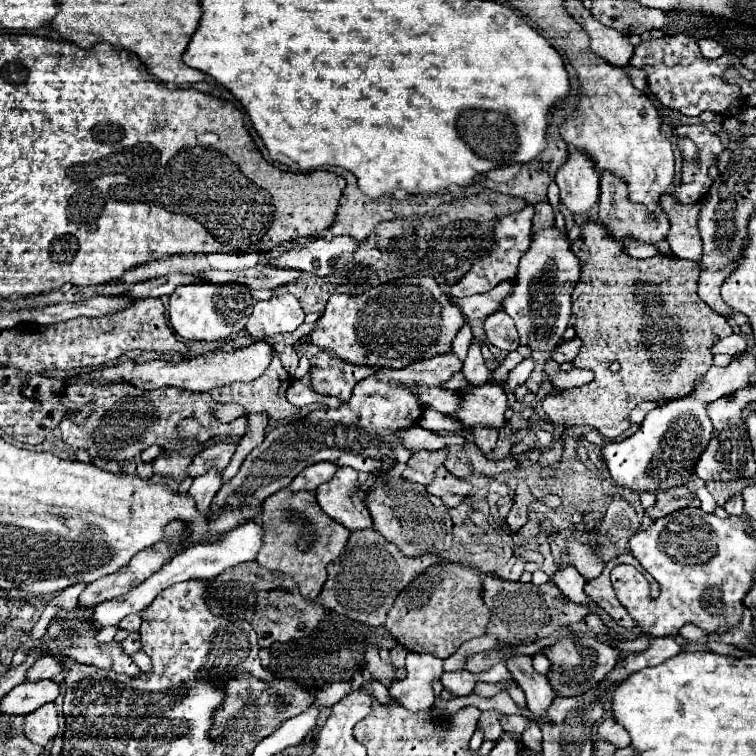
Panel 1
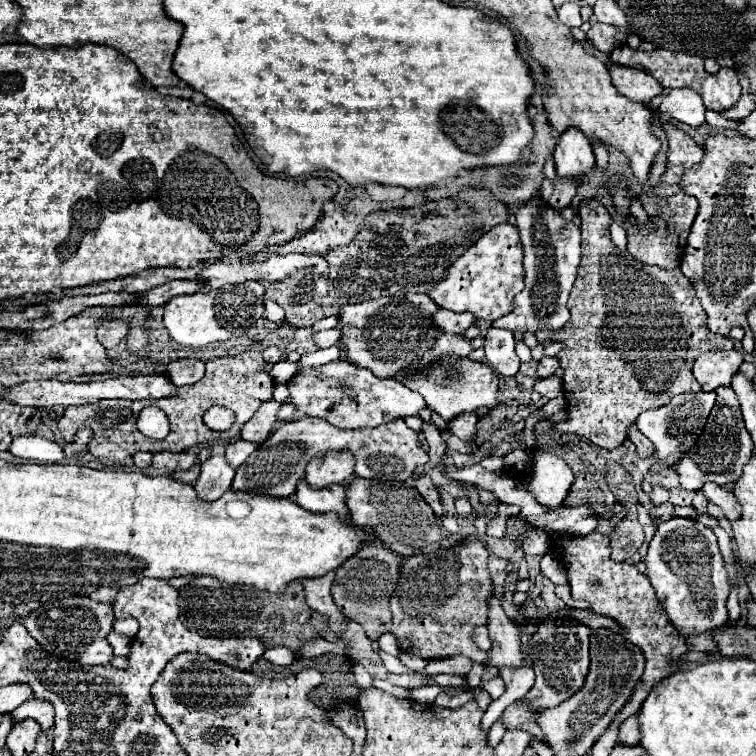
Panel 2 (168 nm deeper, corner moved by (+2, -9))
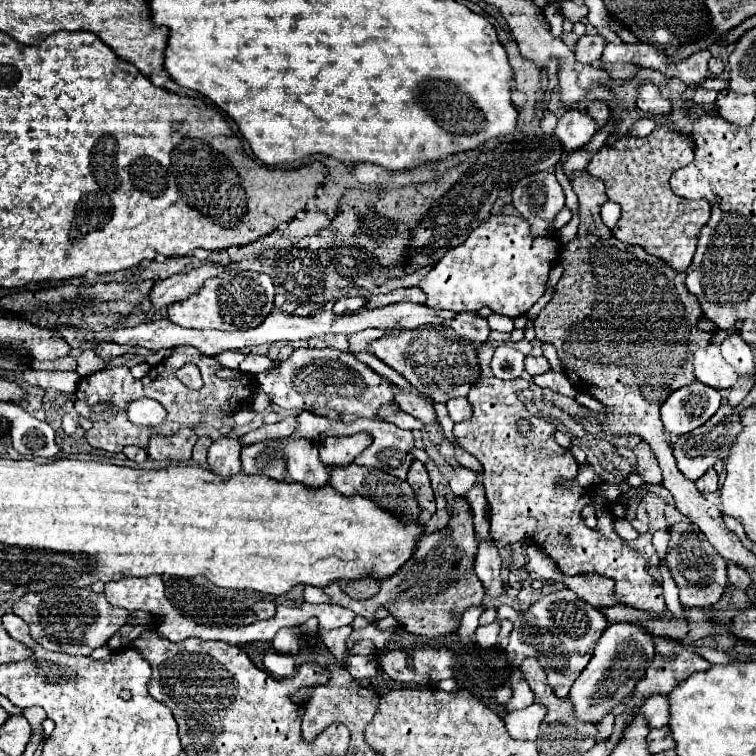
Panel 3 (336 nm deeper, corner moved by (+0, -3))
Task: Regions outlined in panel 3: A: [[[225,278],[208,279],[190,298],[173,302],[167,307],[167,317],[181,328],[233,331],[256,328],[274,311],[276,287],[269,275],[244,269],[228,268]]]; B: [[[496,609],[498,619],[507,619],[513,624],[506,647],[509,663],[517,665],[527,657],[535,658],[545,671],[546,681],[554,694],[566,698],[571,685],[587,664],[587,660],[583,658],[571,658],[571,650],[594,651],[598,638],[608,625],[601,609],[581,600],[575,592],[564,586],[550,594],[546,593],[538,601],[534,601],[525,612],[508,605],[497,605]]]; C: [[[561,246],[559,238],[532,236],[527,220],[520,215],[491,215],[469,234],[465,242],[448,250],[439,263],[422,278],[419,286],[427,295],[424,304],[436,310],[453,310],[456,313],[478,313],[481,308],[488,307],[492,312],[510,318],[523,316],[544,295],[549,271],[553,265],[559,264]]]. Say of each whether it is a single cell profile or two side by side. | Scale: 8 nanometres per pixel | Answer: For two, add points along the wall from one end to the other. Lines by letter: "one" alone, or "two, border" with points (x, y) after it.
A: one
B: one
C: one

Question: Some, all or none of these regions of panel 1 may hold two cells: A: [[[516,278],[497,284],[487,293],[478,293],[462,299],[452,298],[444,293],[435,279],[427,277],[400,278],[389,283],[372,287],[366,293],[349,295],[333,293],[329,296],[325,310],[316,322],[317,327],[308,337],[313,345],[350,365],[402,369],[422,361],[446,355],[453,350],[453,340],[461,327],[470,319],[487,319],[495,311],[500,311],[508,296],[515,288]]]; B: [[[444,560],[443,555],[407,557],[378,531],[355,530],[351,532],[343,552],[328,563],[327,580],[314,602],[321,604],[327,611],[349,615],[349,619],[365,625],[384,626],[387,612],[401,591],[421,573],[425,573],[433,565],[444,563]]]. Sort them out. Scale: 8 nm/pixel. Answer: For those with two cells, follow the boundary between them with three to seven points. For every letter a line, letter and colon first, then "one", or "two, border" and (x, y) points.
A: two, border (451, 297), (449, 299), (468, 319)
B: one

